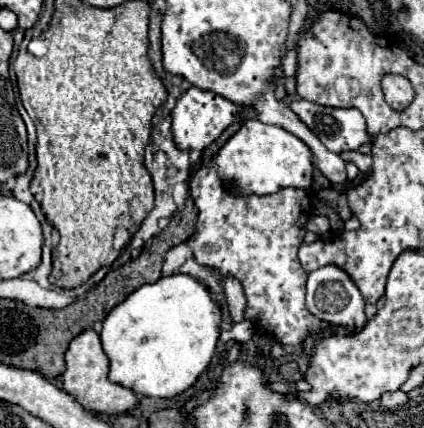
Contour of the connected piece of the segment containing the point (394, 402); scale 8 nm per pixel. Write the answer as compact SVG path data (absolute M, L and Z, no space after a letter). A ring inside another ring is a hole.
M396 390L396 392L386 392L382 394L380 398L380 406L382 408L398 408L402 404L408 402L408 396L402 392L402 390Z

